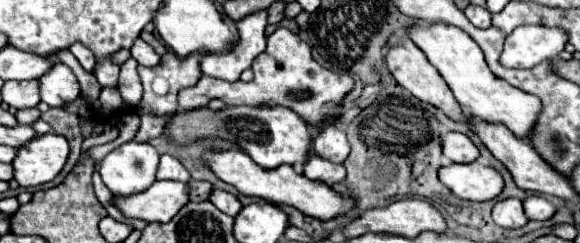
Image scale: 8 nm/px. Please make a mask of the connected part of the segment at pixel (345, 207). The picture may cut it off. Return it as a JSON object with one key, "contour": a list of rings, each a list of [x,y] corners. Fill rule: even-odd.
{"contour":[[[224,151],[224,153],[206,153],[204,163],[224,181],[234,185],[242,195],[248,197],[260,197],[270,203],[282,203],[282,205],[292,205],[304,215],[316,217],[320,221],[334,219],[338,215],[344,215],[356,207],[356,201],[350,199],[348,195],[336,193],[332,187],[320,181],[312,181],[306,175],[298,175],[290,165],[280,165],[276,169],[264,169],[256,161],[252,161],[246,153],[242,151]]]}

